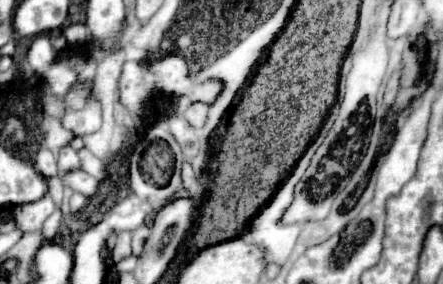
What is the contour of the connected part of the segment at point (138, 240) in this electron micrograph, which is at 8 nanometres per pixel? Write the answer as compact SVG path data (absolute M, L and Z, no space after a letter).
M141 226L139 230L135 230L135 234L133 234L133 255L135 257L141 254L147 236L149 236L149 228L147 228L147 226Z

